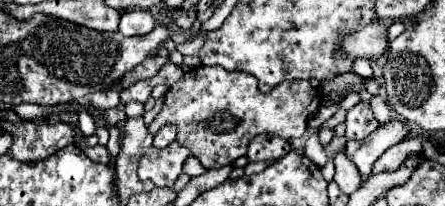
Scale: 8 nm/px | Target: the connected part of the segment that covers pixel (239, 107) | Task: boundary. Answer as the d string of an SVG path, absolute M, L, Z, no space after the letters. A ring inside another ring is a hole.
M197 66L189 72L185 72L165 94L165 104L161 112L155 116L155 120L149 124L149 132L155 134L165 124L177 126L177 142L183 146L189 146L193 150L193 156L205 166L205 168L223 168L227 164L233 164L237 158L247 154L249 142L257 134L279 134L287 140L303 136L307 128L307 118L321 106L321 94L317 88L313 88L307 80L293 80L293 82L281 82L279 86L271 88L269 92L261 92L257 88L257 80L251 74L237 74L221 70L221 66Z

